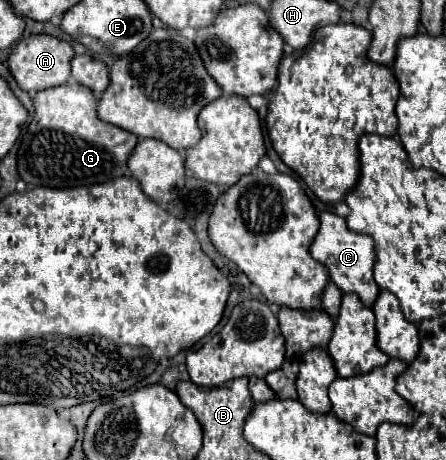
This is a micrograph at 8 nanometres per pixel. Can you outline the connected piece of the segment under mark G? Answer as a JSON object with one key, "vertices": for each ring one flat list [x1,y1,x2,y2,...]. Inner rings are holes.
{"vertices":[[78,81,50,87,34,95,36,115,28,125,18,149,18,173,28,189,36,187,80,187,128,177,128,157,138,137,98,119,98,97,82,89]]}

